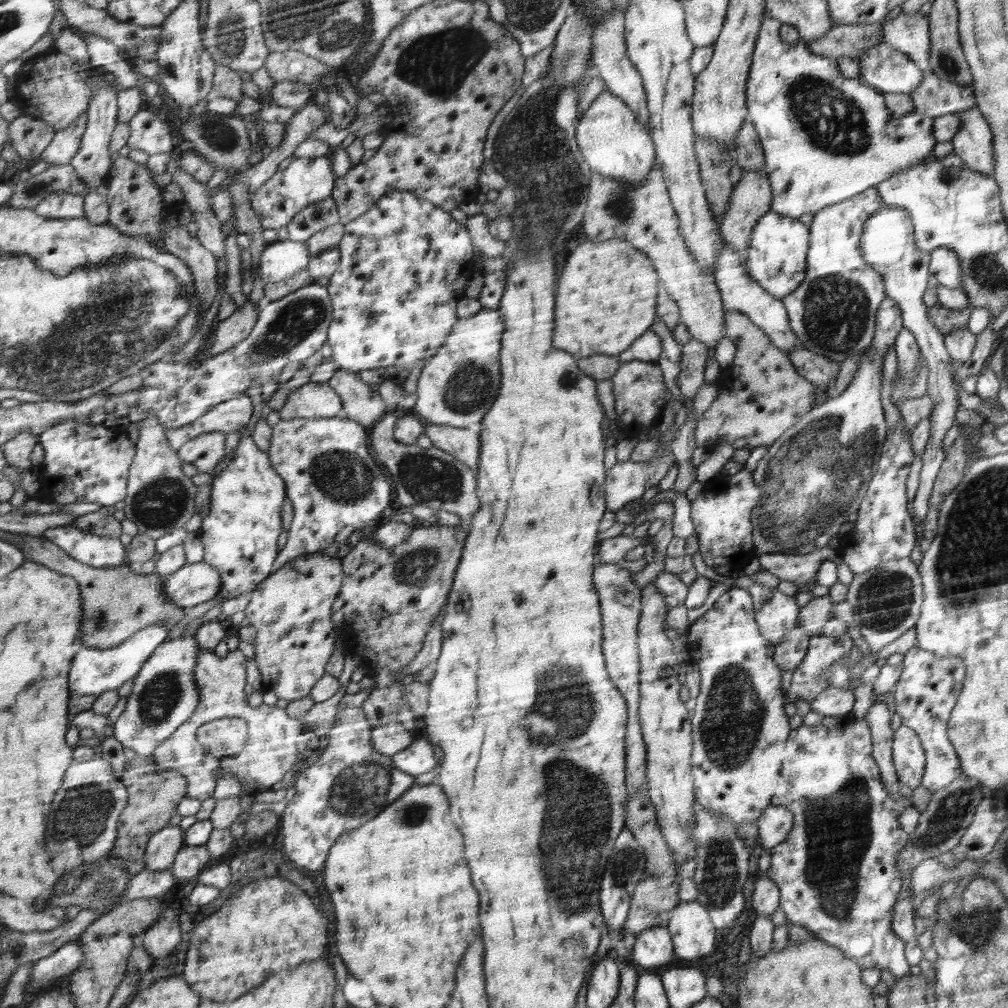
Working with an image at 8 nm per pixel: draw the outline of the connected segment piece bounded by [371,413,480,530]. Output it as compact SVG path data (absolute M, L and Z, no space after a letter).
M389 413L372 427L372 448L375 449L376 459L388 468L395 483L396 500L398 505L416 506L428 505L435 510L452 512L460 518L462 528L470 529L473 516L480 509L480 499L476 492L476 472L468 469L464 463L456 460L452 454L439 450L434 446L419 447L417 444L400 444L394 439L394 426L398 418Z

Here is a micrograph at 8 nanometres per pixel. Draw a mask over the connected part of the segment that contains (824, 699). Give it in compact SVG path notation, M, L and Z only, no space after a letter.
M830 685L810 704L814 712L821 712L825 716L836 716L843 720L851 715L854 702L853 691Z

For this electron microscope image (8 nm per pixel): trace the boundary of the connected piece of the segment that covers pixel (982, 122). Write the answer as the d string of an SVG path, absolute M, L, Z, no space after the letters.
M977 107L965 108L956 114L961 116L963 124L951 140L953 152L963 157L968 168L994 177L995 151L991 125Z

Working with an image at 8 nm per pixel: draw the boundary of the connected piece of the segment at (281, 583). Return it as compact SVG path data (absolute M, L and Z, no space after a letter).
M312 553L311 555L302 555L298 558L291 560L290 563L284 564L278 570L274 570L271 573L270 578L263 580L258 587L252 591L252 598L248 602L245 609L245 617L250 621L250 625L255 626L257 633L255 639L251 642L255 648L255 661L257 662L260 676L262 677L262 692L275 692L278 699L284 698L284 700L293 701L303 699L310 694L311 688L324 676L324 668L330 660L330 654L334 650L334 628L332 628L333 614L332 614L332 602L336 600L336 594L340 588L340 582L343 582L342 569L340 566L340 557L330 557L319 553Z

